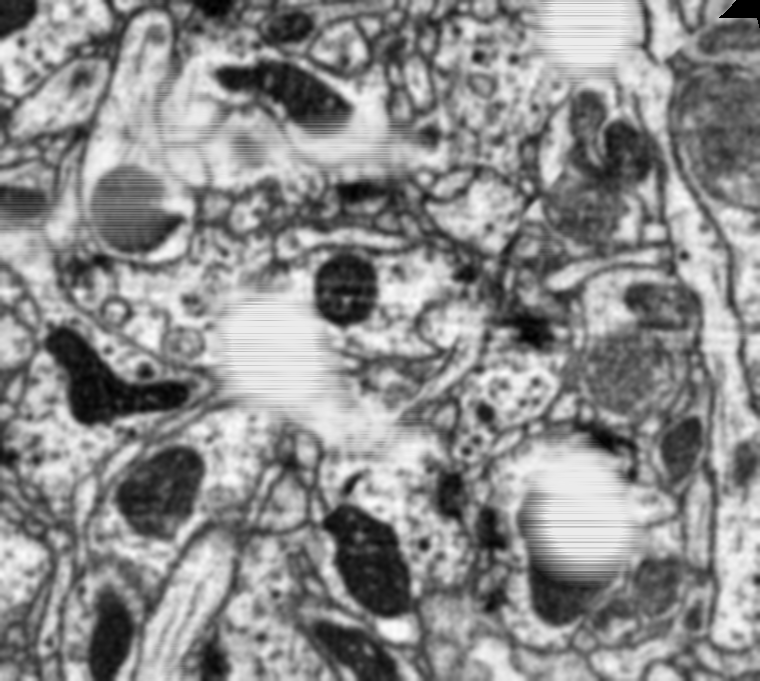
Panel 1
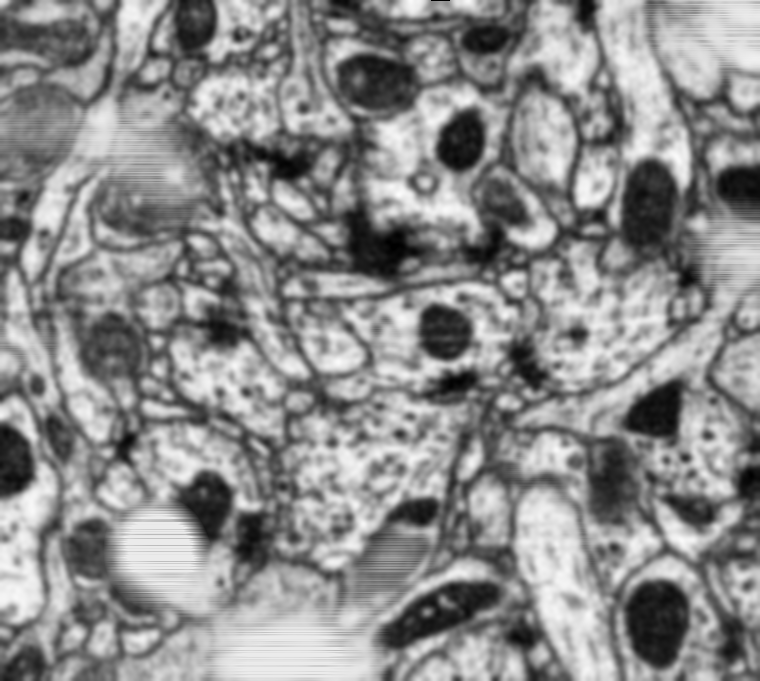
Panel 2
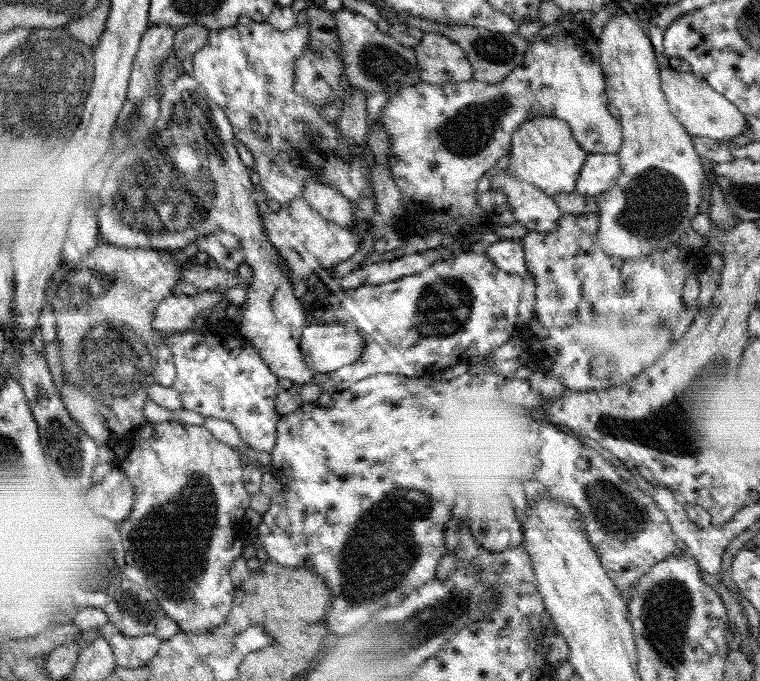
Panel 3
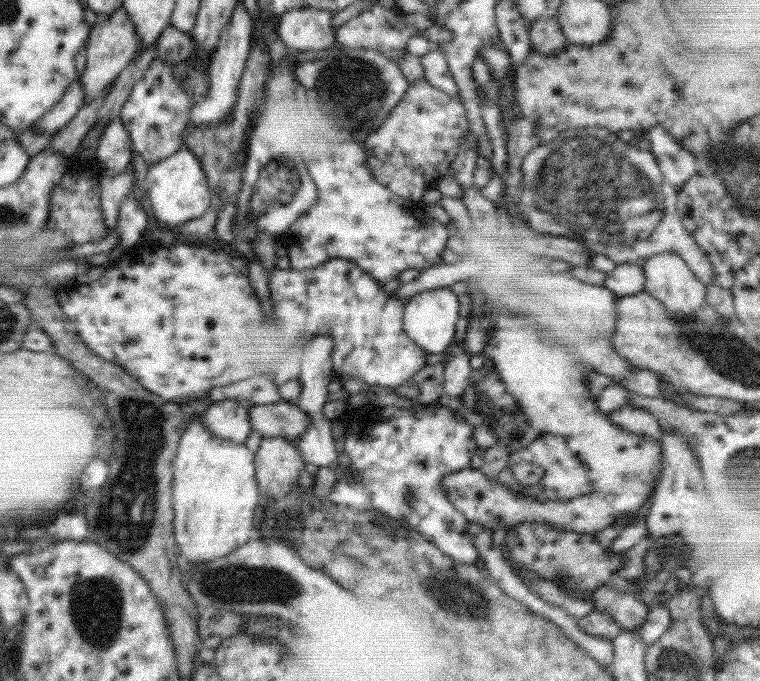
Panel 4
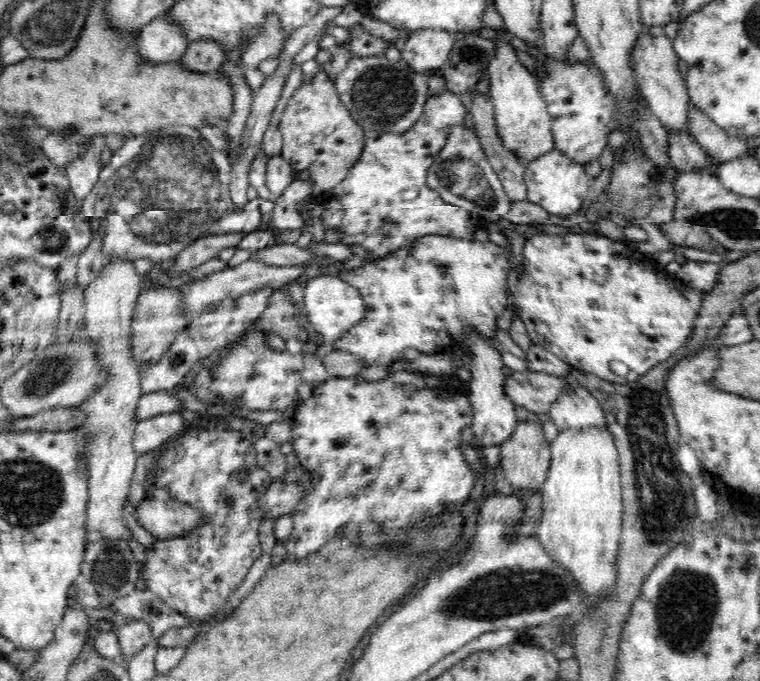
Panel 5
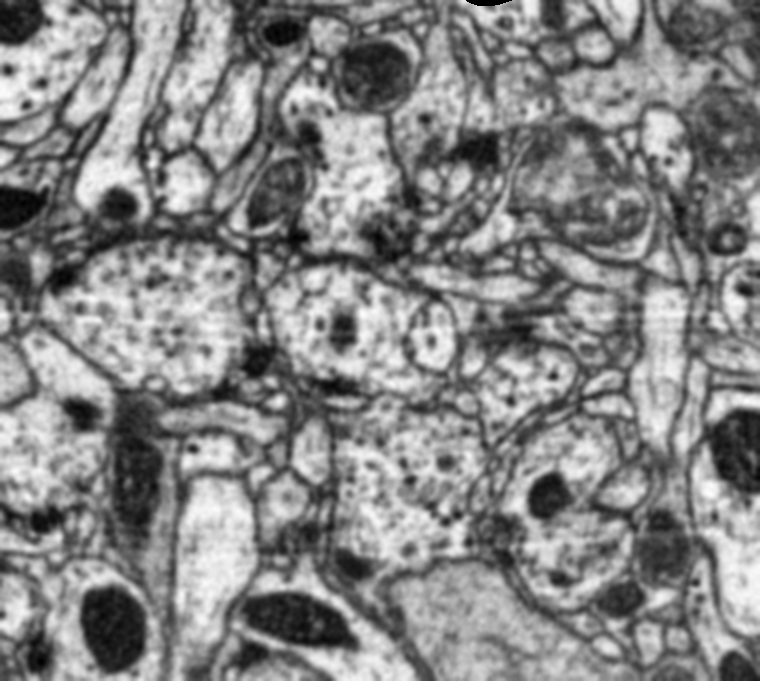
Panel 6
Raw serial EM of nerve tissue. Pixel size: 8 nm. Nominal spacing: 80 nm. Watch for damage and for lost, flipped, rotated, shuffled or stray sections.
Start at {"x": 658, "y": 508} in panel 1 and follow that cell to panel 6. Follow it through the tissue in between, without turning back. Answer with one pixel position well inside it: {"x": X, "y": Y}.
{"x": 630, "y": 485}

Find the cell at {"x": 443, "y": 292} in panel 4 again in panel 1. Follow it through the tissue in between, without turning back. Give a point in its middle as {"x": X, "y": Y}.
{"x": 444, "y": 326}

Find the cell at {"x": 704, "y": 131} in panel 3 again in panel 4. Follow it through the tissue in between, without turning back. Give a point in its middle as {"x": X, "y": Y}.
{"x": 108, "y": 48}

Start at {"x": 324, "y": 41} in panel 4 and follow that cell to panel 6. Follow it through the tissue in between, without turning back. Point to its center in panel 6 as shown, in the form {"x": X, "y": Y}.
{"x": 329, "y": 35}

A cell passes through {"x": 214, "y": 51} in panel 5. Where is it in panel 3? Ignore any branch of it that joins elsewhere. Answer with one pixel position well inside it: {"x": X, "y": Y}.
{"x": 188, "y": 40}

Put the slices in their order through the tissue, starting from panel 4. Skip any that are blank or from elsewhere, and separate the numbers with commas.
4, 5, 6, 2, 3, 1

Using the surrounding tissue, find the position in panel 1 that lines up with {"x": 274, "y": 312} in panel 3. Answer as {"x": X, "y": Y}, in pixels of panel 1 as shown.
{"x": 480, "y": 312}

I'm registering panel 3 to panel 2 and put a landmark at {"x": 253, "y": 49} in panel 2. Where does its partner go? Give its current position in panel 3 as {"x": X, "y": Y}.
{"x": 265, "y": 17}

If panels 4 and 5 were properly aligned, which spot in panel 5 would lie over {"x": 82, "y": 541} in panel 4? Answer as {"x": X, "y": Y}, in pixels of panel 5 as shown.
{"x": 705, "y": 532}

